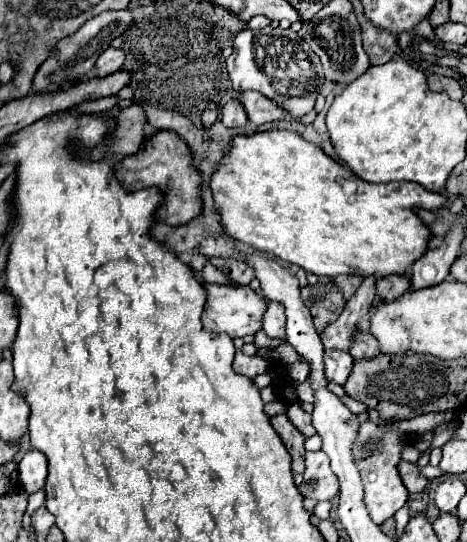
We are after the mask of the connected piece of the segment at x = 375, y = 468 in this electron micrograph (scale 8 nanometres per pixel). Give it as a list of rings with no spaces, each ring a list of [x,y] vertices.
[[[365,421],[359,425],[359,433],[355,437],[355,445],[353,445],[353,455],[355,455],[355,465],[361,473],[361,481],[363,481],[363,491],[365,491],[365,505],[369,511],[369,517],[379,525],[385,519],[393,517],[397,509],[401,509],[407,499],[409,499],[409,491],[405,489],[397,465],[401,461],[401,451],[403,447],[409,443],[407,435],[401,431],[395,431],[393,425],[397,421],[385,421],[385,423],[373,423],[373,421]]]

